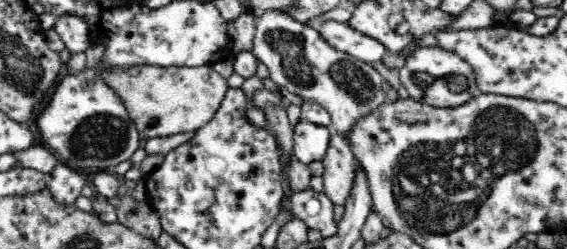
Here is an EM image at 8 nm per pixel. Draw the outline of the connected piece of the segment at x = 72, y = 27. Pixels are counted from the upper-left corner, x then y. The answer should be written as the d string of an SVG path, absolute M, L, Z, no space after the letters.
M58 16L53 30L71 54L84 53L91 45L90 27L80 16Z

